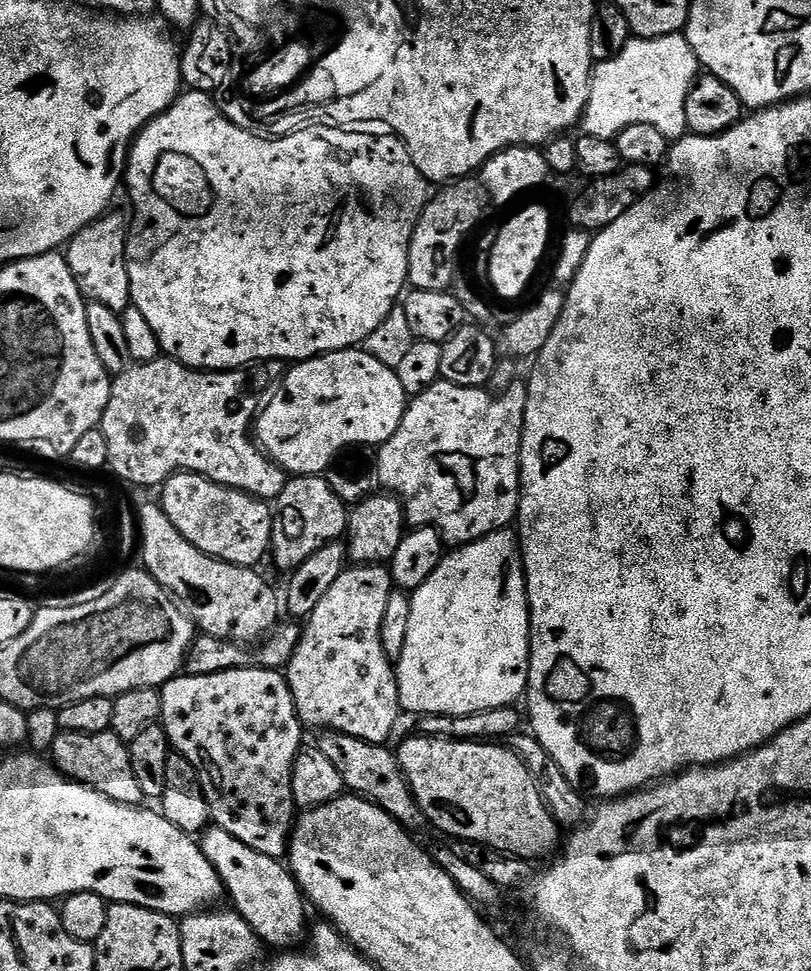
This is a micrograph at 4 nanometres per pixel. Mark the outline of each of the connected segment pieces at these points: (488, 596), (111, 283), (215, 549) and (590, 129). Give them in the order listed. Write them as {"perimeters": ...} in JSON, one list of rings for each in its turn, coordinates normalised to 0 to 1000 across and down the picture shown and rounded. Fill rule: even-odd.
{"perimeters":[[[[618,546],[607,548],[603,552],[597,552],[593,556],[584,556],[580,560],[564,563],[561,566],[554,567],[547,574],[547,578],[540,583],[540,587],[535,587],[535,591],[530,591],[530,595],[525,595],[525,599],[520,599],[520,604],[515,604],[513,609],[506,614],[506,645],[501,648],[501,665],[496,665],[496,674],[493,679],[487,681],[488,701],[491,702],[491,711],[493,712],[493,727],[499,734],[513,733],[514,738],[519,737],[544,737],[545,735],[589,735],[594,731],[614,731],[624,729],[637,724],[636,720],[647,716],[651,708],[651,670],[654,669],[654,661],[656,660],[656,642],[654,641],[654,632],[651,631],[651,600],[646,594],[646,577],[641,574],[641,557],[637,549],[631,546]]],[[[143,216],[134,217],[132,220],[117,227],[115,231],[107,231],[95,243],[90,243],[81,252],[81,263],[84,273],[96,290],[96,299],[104,304],[105,310],[131,315],[134,319],[152,322],[163,311],[160,303],[160,282],[158,281],[158,241],[160,231],[157,226],[143,219]]],[[[217,486],[200,501],[202,507],[195,512],[195,518],[202,524],[205,533],[215,538],[215,546],[229,554],[249,571],[259,571],[280,581],[287,581],[295,585],[316,585],[332,572],[335,563],[335,525],[337,520],[328,515],[321,515],[302,507],[295,507],[287,503],[274,501],[269,496],[254,493],[238,486]]],[[[835,35],[800,41],[781,39],[757,60],[741,62],[731,69],[725,109],[718,125],[719,135],[732,142],[758,145],[777,130],[795,128],[806,130],[806,134],[816,134],[826,146],[840,143],[848,136],[846,103],[864,74],[863,62],[856,56],[847,36]]]]}

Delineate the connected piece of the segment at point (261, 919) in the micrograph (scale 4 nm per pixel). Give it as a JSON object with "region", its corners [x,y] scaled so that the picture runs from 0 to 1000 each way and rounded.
{"region":[[[265,851],[250,858],[245,871],[259,892],[269,896],[280,926],[286,926],[285,934],[311,955],[322,970],[329,975],[332,972],[335,976],[345,976],[340,978],[360,978],[374,973],[370,971],[375,964],[377,968],[382,956],[381,936],[377,934],[377,924],[370,917],[370,909],[360,901],[354,889],[328,880],[318,880],[318,875],[308,875],[303,867],[293,867],[289,859],[279,859],[279,855]]]}

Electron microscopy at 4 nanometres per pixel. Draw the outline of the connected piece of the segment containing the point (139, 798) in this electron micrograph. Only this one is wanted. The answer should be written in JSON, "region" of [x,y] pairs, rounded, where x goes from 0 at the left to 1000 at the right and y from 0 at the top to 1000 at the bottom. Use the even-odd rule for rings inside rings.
{"region":[[[75,752],[64,765],[62,783],[85,803],[96,803],[141,826],[164,830],[179,827],[175,809],[170,809],[170,801],[165,801],[165,789],[160,789],[158,767],[136,752],[121,756],[96,756]]]}

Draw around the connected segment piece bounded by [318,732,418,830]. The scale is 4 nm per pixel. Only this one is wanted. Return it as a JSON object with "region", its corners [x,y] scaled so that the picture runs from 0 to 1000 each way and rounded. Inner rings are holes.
{"region":[[[400,754],[392,762],[392,769],[407,785],[422,797],[424,811],[430,817],[446,820],[451,824],[465,828],[476,838],[481,838],[499,853],[512,854],[515,833],[513,823],[508,817],[508,811],[503,808],[498,794],[493,792],[493,781],[482,769],[471,766],[457,766],[450,762],[438,762],[435,758],[428,758],[420,754]]]}

